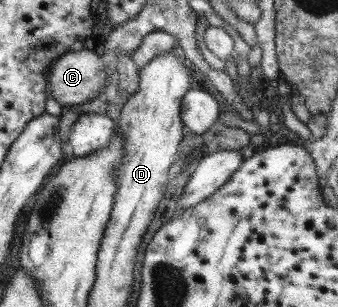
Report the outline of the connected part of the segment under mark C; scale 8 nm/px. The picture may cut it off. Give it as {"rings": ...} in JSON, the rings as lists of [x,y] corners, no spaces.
{"rings":[[[90,45],[79,52],[66,51],[51,63],[46,81],[47,92],[60,107],[74,107],[75,104],[83,104],[100,96],[101,87],[107,80],[105,62],[93,52]]]}

